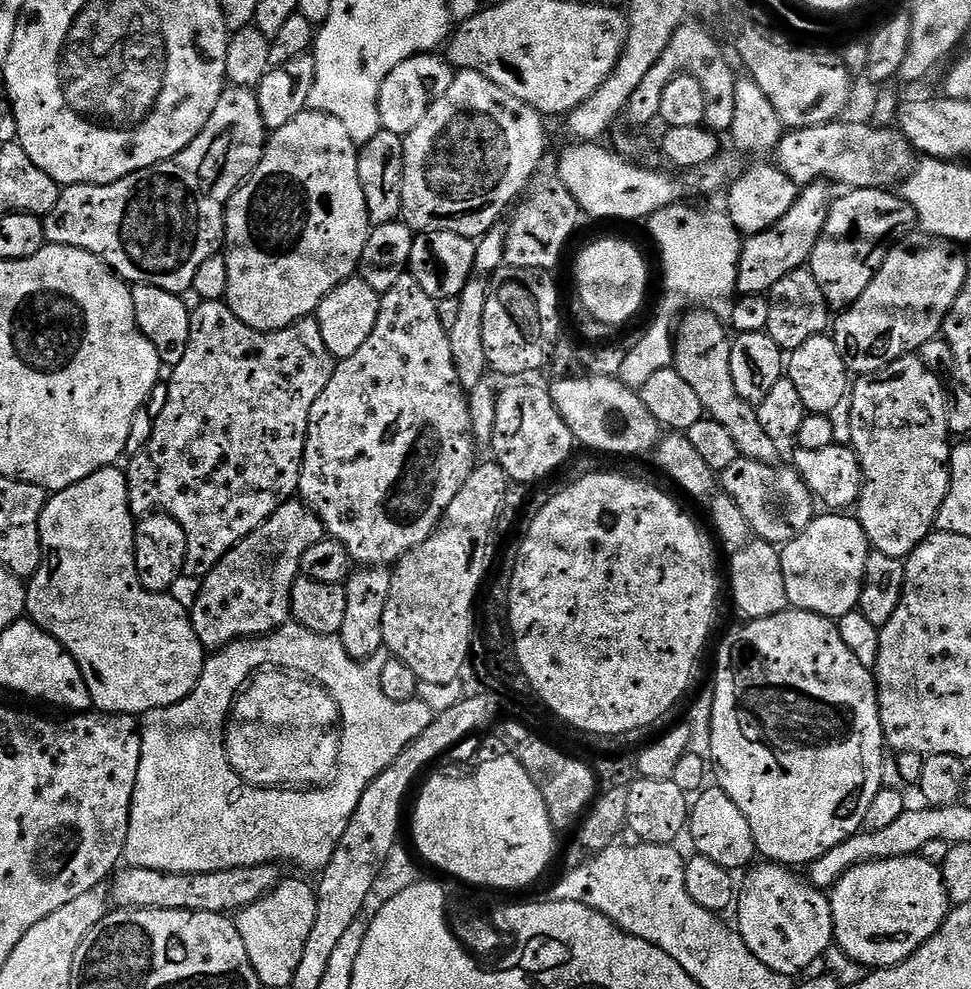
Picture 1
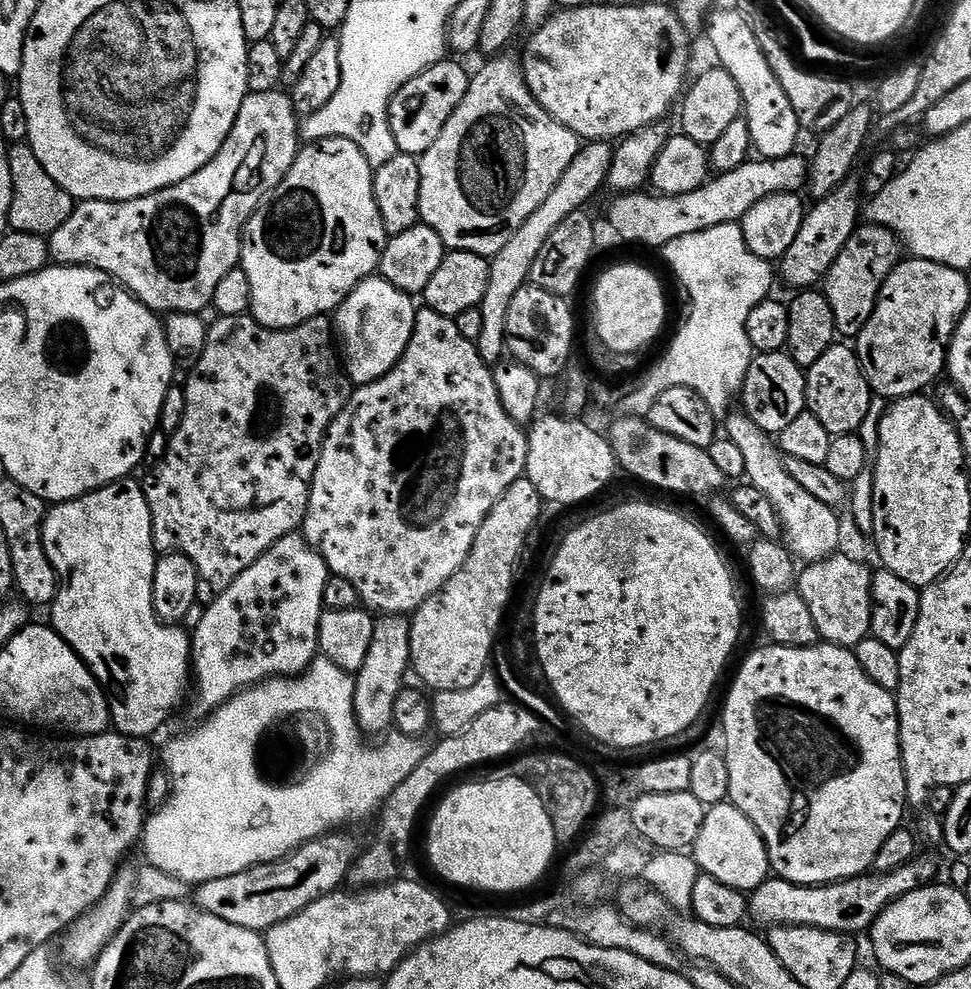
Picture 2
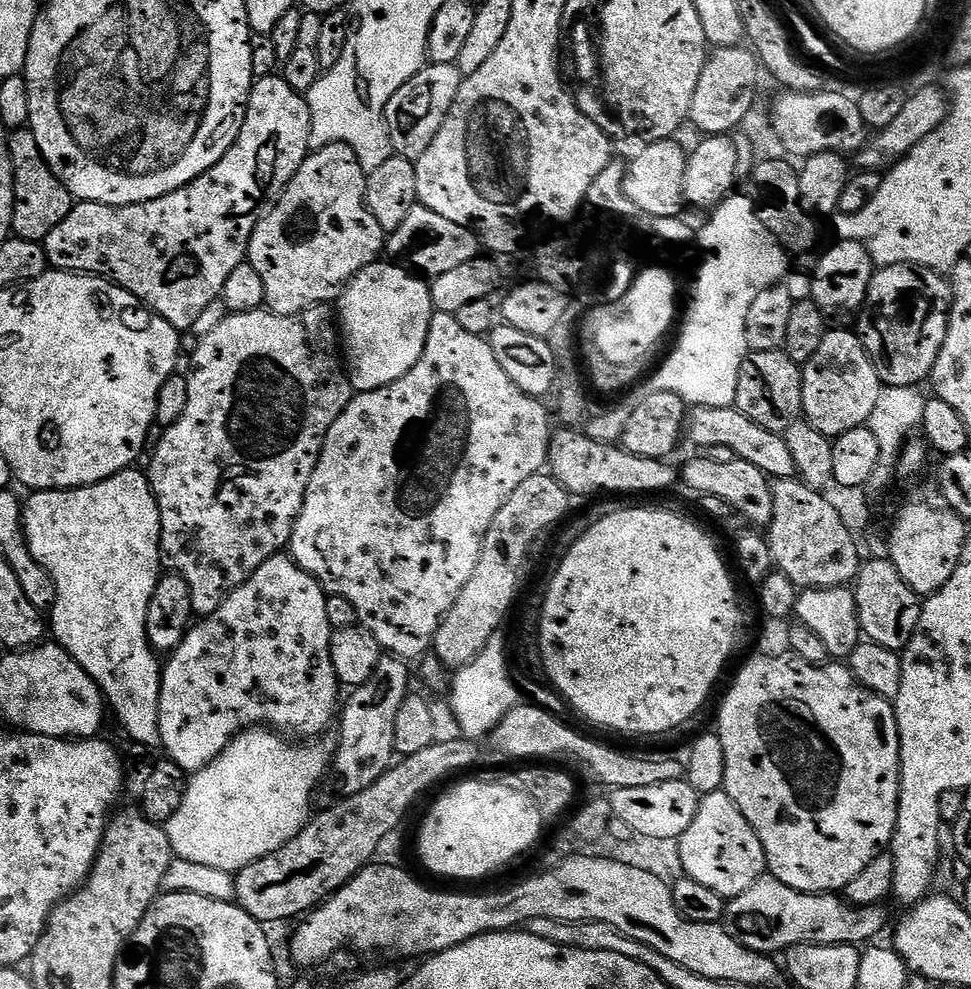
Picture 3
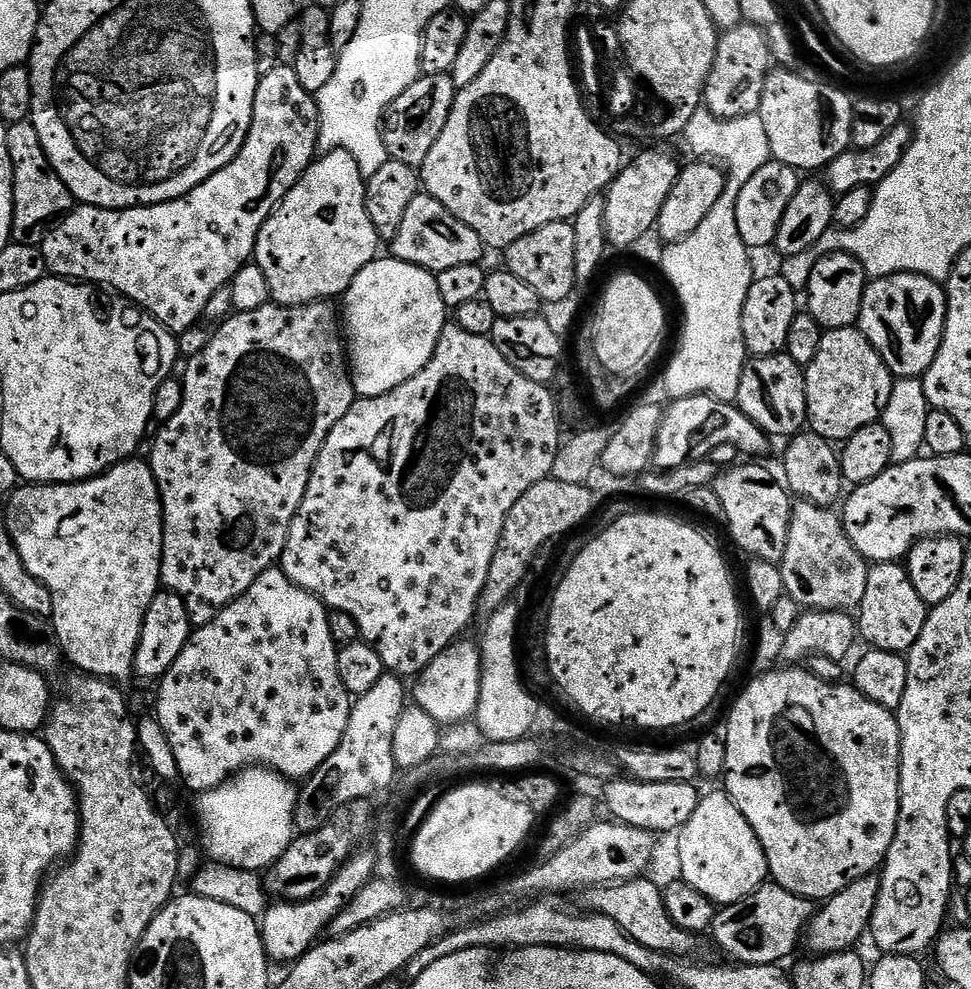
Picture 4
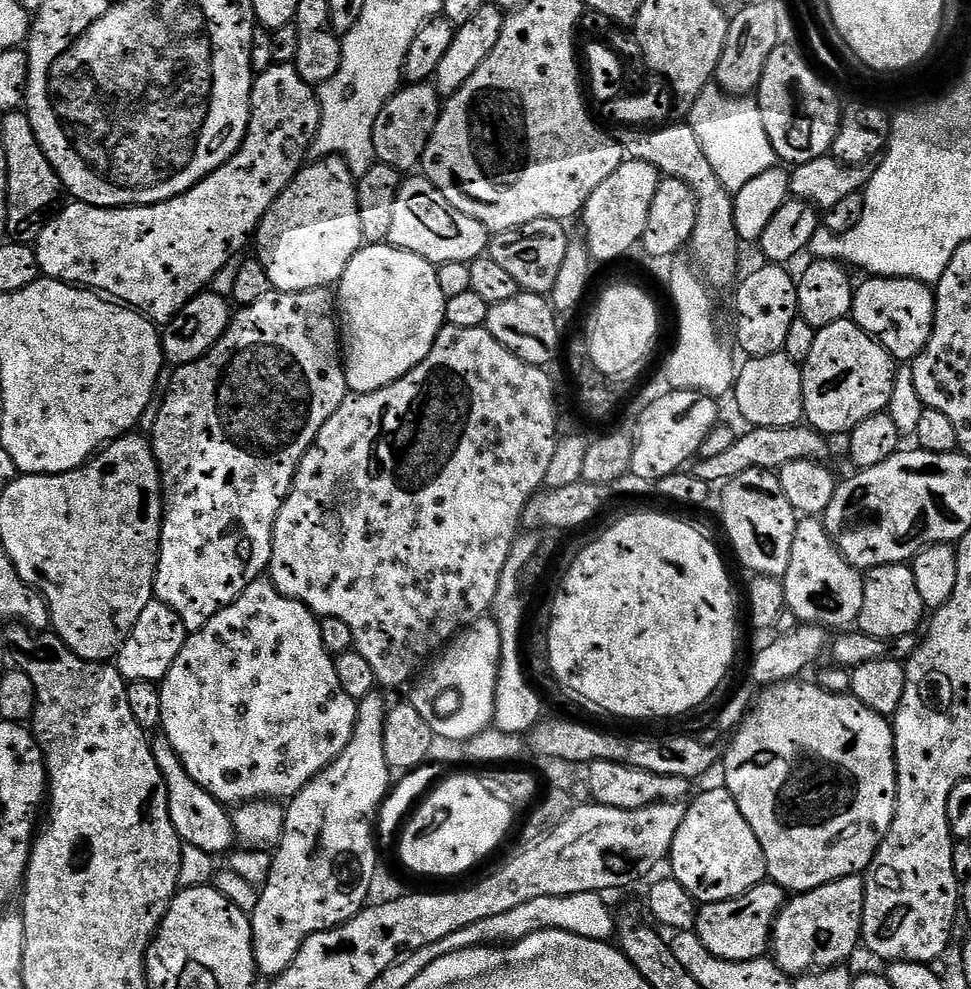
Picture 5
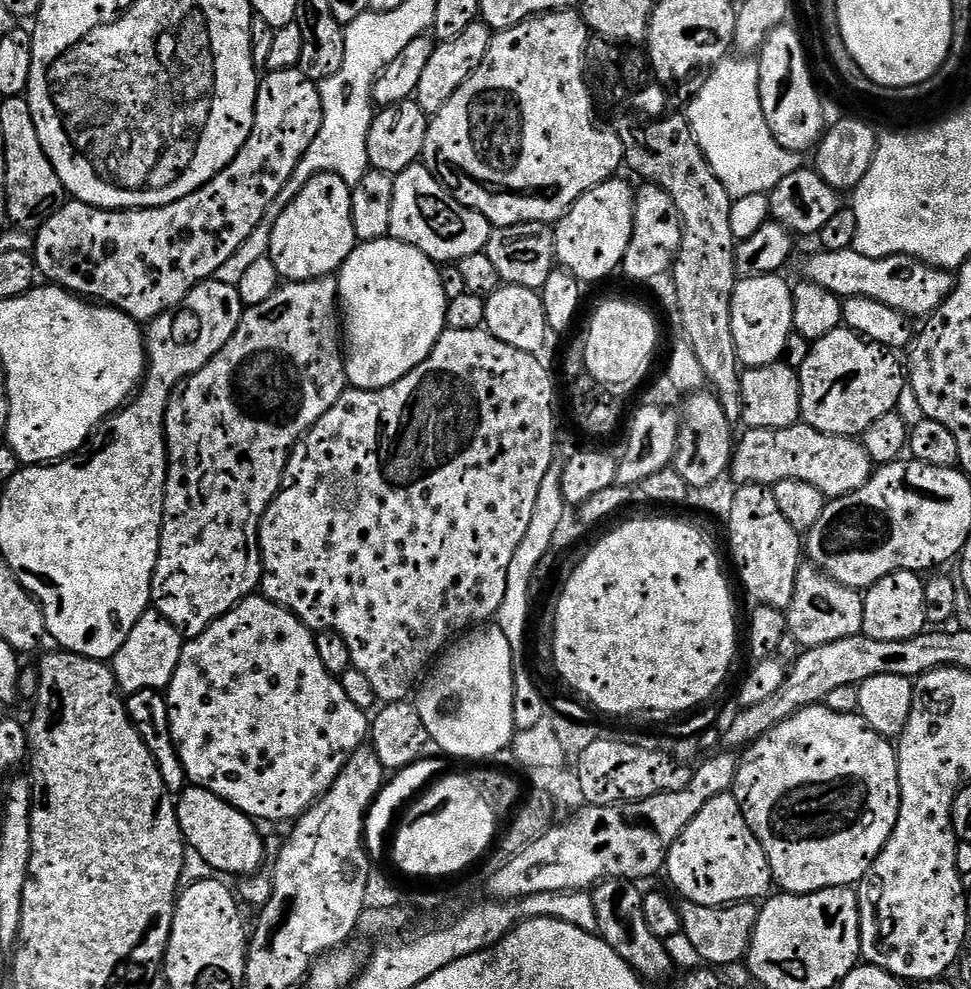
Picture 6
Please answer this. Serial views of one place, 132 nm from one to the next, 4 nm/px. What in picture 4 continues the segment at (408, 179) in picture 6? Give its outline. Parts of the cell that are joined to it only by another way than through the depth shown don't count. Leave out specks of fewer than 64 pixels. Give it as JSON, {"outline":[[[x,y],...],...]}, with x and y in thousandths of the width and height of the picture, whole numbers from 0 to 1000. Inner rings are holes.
{"outline":[[[440,196],[428,198],[418,211],[414,220],[414,229],[410,237],[402,244],[403,258],[414,265],[428,267],[448,277],[455,273],[463,273],[463,269],[480,269],[494,267],[494,258],[501,255],[501,248],[494,244],[492,237],[480,229],[451,200]]]}

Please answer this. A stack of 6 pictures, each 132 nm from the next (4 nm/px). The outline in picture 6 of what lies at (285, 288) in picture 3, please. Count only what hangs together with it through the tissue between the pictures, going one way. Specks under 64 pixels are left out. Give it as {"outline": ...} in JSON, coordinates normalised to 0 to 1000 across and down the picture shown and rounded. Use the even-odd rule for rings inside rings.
{"outline":[[[329,174],[311,188],[309,195],[304,198],[290,212],[288,218],[283,219],[280,225],[280,240],[276,243],[274,258],[282,265],[286,277],[294,284],[325,283],[329,279],[341,279],[349,276],[356,265],[356,261],[367,252],[368,241],[365,237],[365,224],[360,216],[363,207],[363,192],[359,186],[352,184],[342,174]]]}

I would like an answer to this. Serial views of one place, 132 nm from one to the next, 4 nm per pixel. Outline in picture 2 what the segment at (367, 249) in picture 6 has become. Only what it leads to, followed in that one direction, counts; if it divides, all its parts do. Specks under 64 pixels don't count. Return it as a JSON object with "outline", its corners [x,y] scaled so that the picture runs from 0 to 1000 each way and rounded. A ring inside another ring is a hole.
{"outline":[[[384,277],[372,285],[346,312],[344,336],[349,351],[350,348],[354,351],[352,372],[354,368],[368,389],[393,382],[414,362],[416,352],[424,341],[430,314],[424,303],[421,296],[410,293],[400,283]]]}

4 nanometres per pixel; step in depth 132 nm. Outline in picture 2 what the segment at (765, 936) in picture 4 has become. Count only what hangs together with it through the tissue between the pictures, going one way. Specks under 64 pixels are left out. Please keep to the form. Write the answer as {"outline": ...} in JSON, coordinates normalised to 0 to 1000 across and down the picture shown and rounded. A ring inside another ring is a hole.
{"outline":[[[944,869],[938,874],[932,874],[930,878],[920,882],[905,884],[891,884],[880,886],[876,890],[867,890],[860,894],[848,896],[825,896],[816,894],[813,890],[792,888],[781,895],[772,904],[770,921],[773,929],[779,929],[783,934],[790,936],[815,936],[817,938],[846,938],[852,942],[867,942],[870,944],[893,943],[898,934],[910,921],[923,910],[928,910],[933,904],[951,898],[954,891],[960,892],[965,889],[964,874],[960,870],[952,871]]]}

